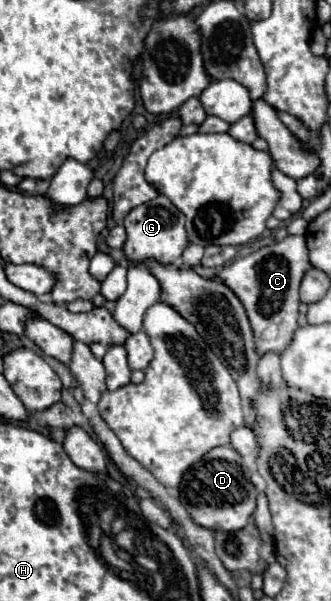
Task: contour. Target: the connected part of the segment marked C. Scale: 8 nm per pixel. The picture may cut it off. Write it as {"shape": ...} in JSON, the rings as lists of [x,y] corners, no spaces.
{"shape":[[[289,235],[279,243],[261,247],[241,259],[235,259],[219,271],[219,279],[227,287],[231,287],[231,291],[237,295],[247,311],[249,323],[253,327],[257,355],[281,353],[283,347],[287,347],[287,343],[291,341],[291,331],[295,331],[299,317],[297,307],[301,303],[299,283],[307,267],[311,267],[311,263],[307,257],[305,237]]]}

